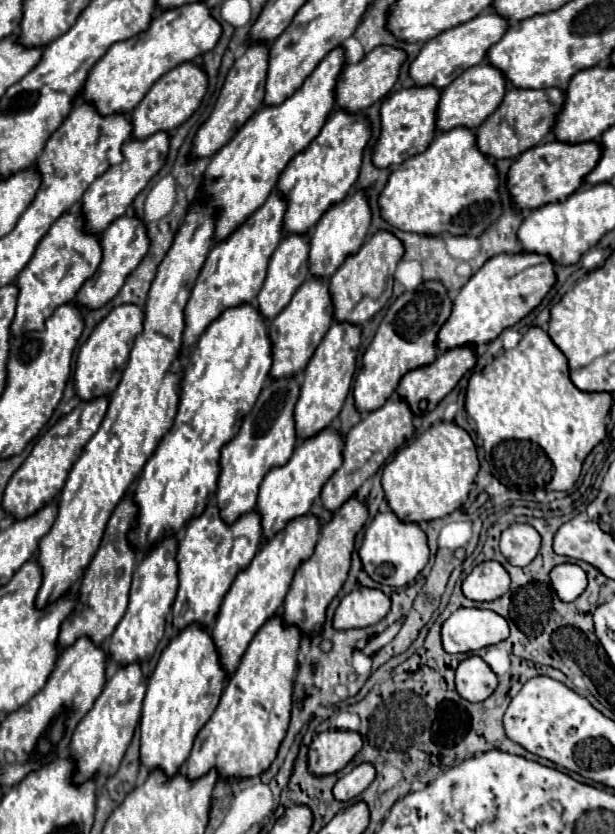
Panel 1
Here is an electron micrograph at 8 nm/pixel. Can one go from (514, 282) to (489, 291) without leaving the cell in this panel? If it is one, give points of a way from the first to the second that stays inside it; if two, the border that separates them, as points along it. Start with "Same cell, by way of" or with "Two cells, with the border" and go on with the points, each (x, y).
Same cell, by way of (514, 288), (504, 292)

